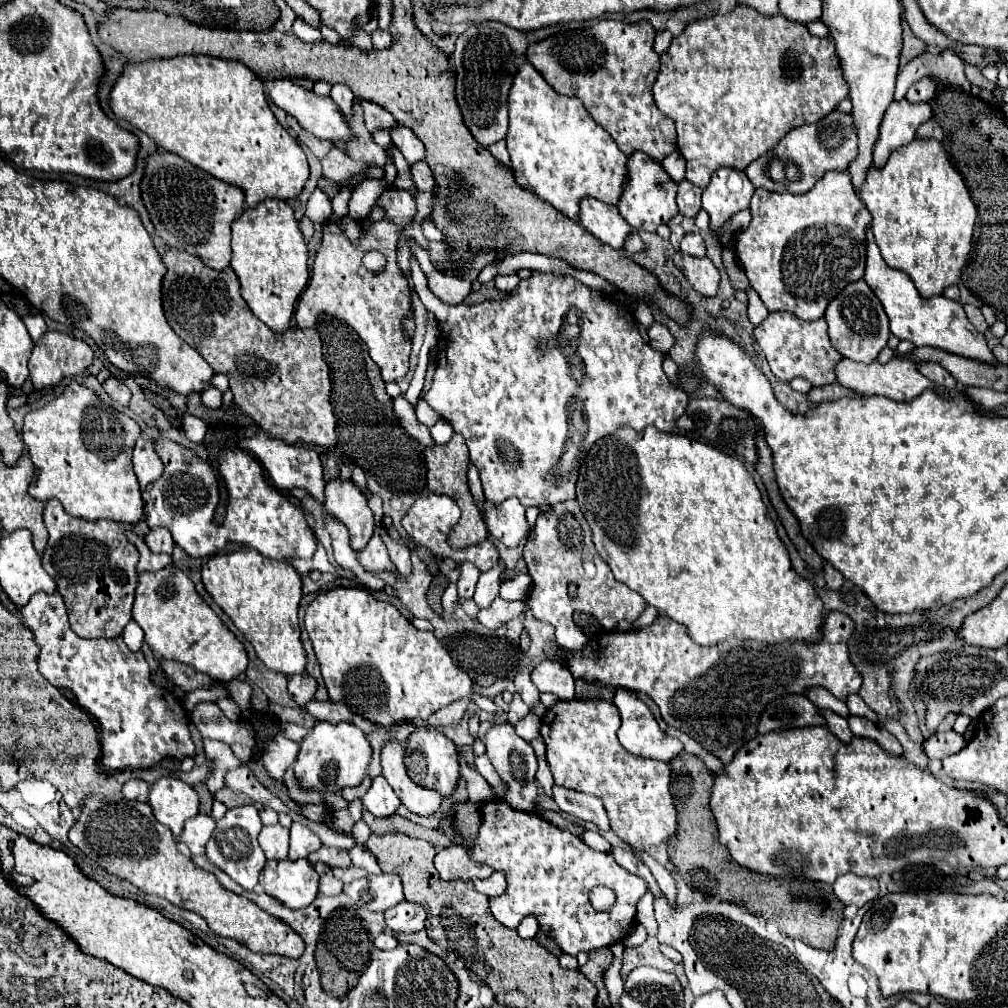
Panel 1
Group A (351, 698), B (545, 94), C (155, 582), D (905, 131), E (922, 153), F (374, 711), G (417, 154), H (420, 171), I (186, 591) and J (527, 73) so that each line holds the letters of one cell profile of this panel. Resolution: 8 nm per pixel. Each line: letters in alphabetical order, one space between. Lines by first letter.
A F
B J
C I
D
E
G
H

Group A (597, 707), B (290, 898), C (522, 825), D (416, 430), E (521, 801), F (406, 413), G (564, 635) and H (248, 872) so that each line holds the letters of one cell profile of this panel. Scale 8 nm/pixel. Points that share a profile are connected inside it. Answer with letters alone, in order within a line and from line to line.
A
B
C
D F
E
G
H

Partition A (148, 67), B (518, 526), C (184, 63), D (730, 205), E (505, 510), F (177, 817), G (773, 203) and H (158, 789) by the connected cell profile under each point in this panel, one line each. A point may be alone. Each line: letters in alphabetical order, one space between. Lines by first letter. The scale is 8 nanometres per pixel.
A C
B E
D
F H
G

